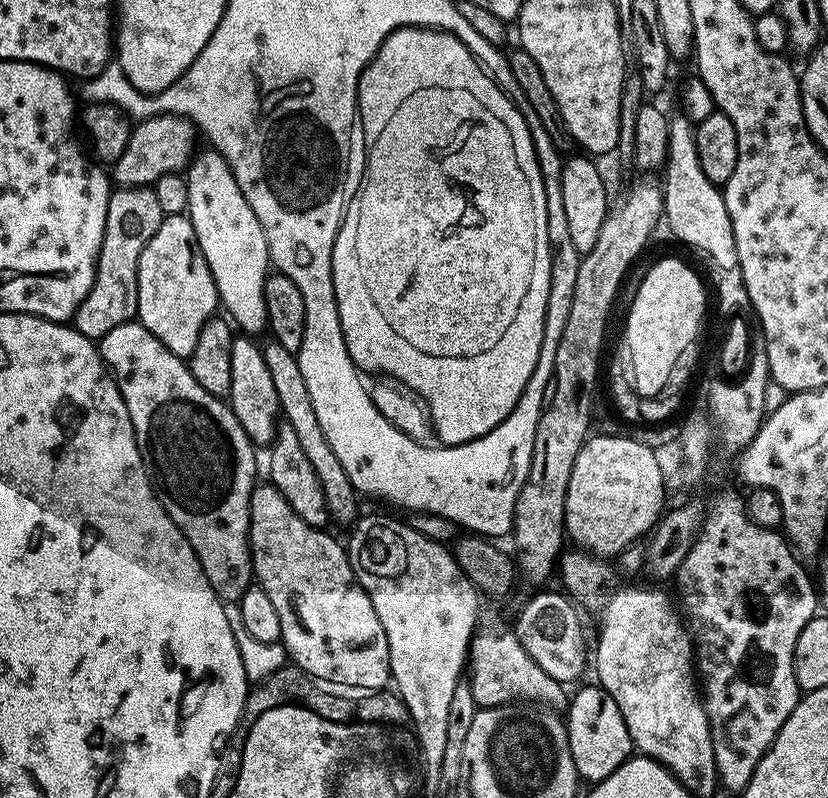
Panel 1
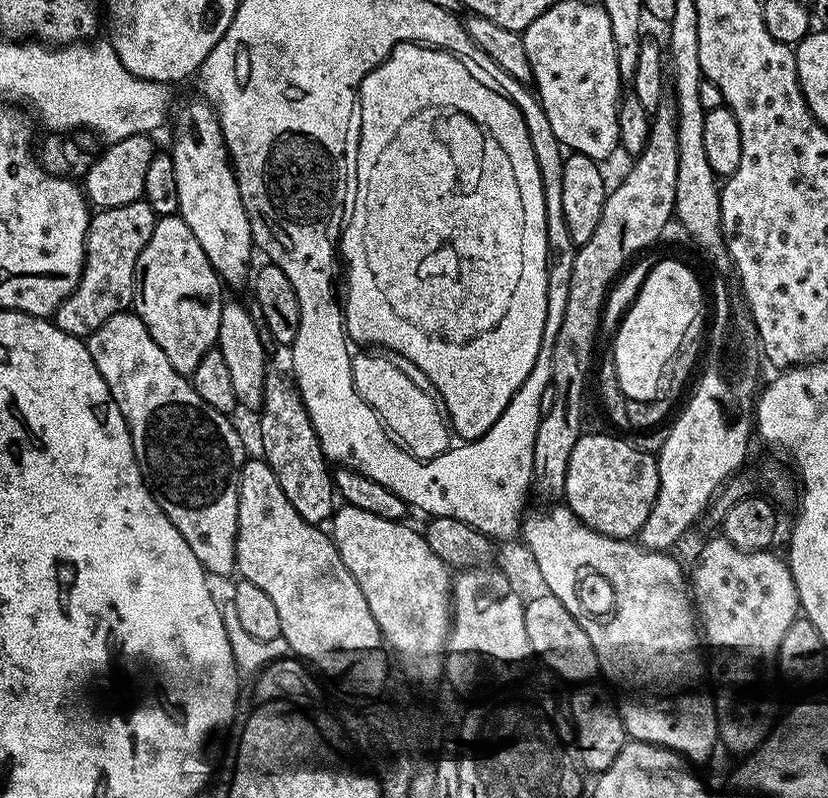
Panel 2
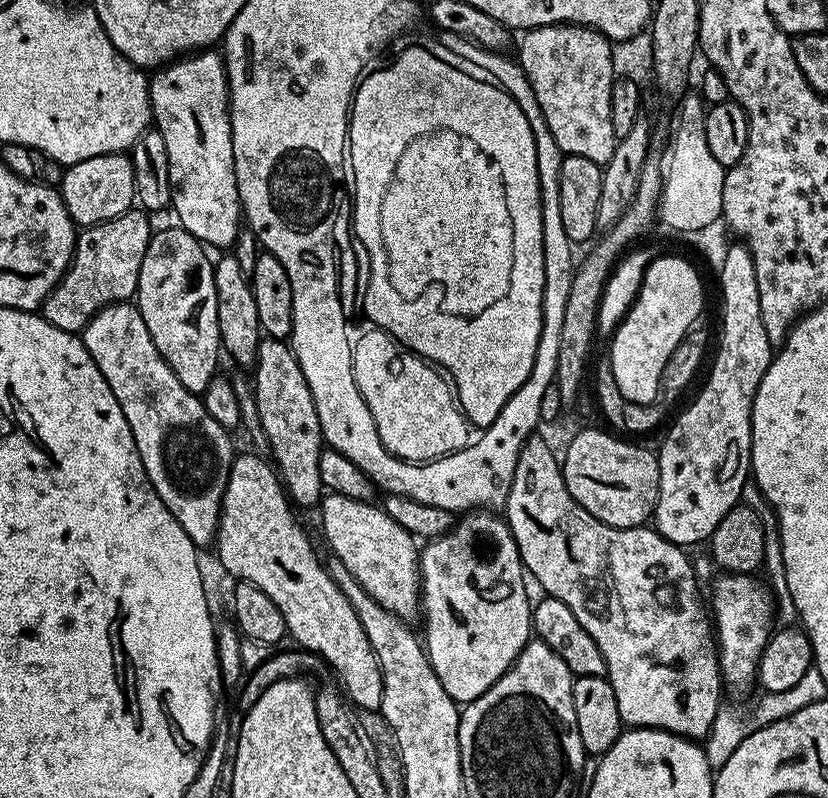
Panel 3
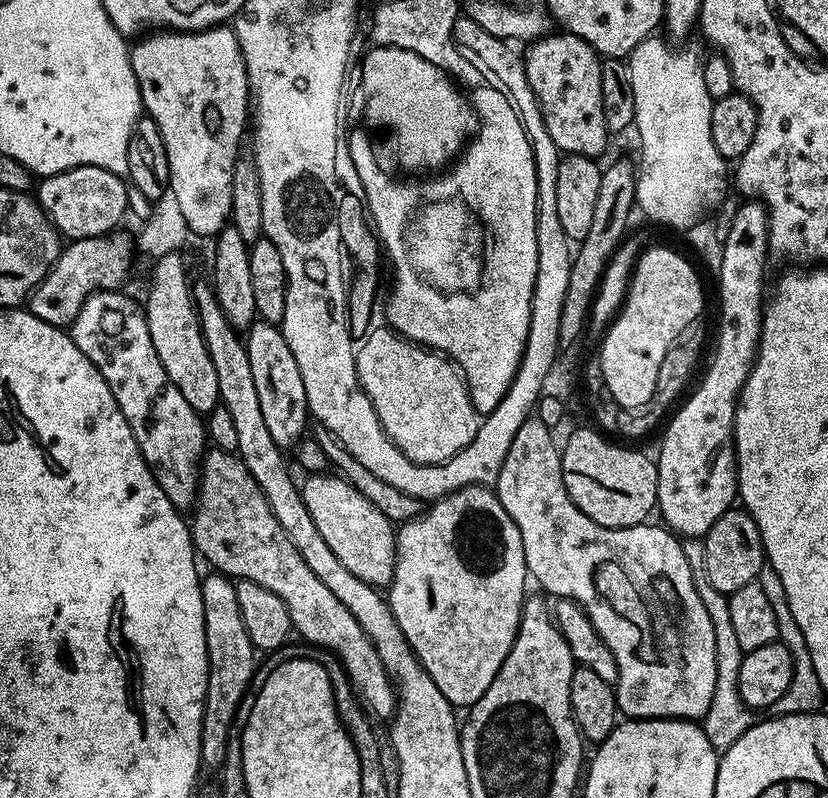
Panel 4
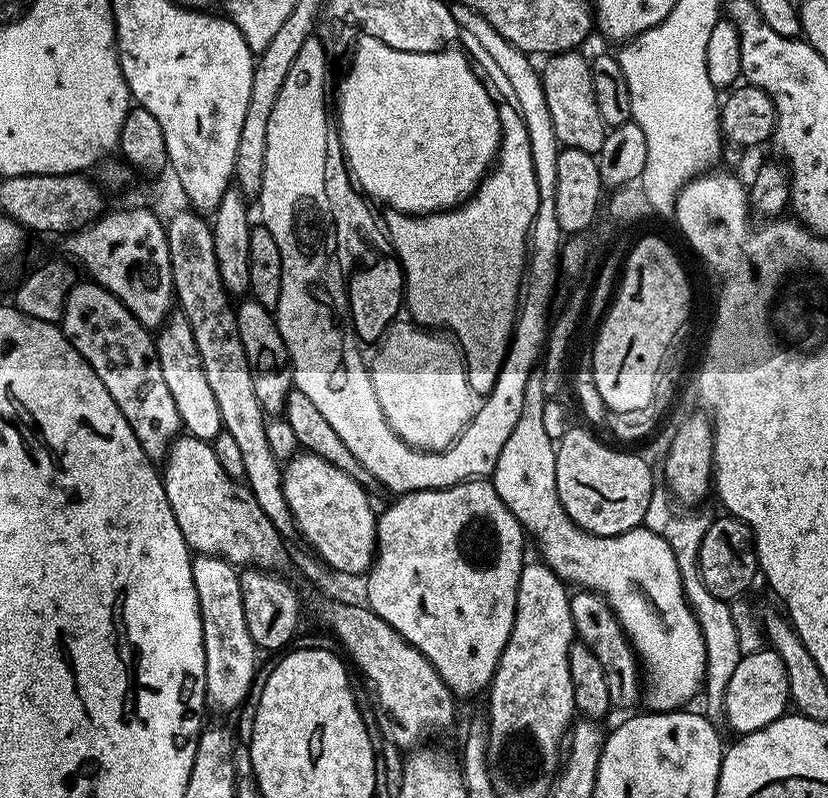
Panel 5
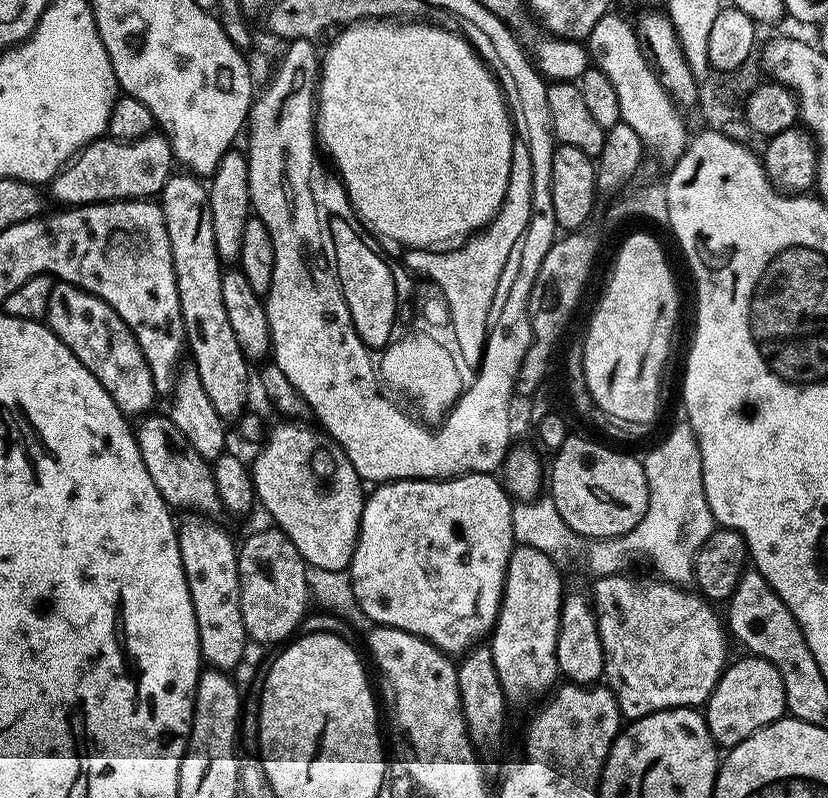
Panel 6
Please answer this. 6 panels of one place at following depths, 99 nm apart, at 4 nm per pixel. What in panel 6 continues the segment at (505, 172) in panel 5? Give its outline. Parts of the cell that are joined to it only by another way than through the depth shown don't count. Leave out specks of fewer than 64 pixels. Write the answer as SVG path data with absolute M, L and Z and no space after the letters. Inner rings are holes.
M523 142L513 143L512 169L510 170L510 182L504 195L502 206L498 214L485 228L467 237L462 246L452 246L447 250L429 250L426 248L414 248L405 251L402 257L403 263L420 276L431 278L438 282L443 293L448 295L450 302L452 286L456 282L472 282L472 294L476 294L476 282L478 282L478 310L474 306L472 310L472 324L460 324L455 326L458 330L458 346L463 347L466 358L479 365L480 358L484 354L484 341L488 339L490 327L490 315L494 308L497 284L500 281L502 270L510 258L512 249L519 245L524 236L526 226L530 222L532 213L532 167L530 166L530 150Z

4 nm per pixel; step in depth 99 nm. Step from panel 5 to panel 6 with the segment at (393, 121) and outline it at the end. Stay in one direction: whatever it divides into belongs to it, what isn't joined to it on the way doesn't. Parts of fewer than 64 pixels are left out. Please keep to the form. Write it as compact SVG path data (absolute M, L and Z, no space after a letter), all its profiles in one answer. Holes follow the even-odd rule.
M366 20L349 24L339 33L340 37L333 42L328 48L328 60L326 56L326 70L321 71L318 77L318 140L322 145L323 151L327 155L332 156L335 160L340 160L340 168L344 168L344 176L348 179L348 188L352 188L352 200L356 200L356 208L366 210L368 220L372 220L372 224L376 224L376 228L382 229L382 234L388 242L393 245L405 244L405 249L426 248L429 250L440 250L445 246L455 245L457 242L463 241L465 238L477 233L481 228L485 228L492 219L498 214L498 210L504 201L504 195L508 189L510 182L510 170L512 169L512 146L514 143L514 120L510 115L510 104L506 99L505 93L500 92L500 88L496 85L494 77L488 73L488 68L482 61L476 57L476 52L459 36L456 32L447 32L444 28L439 28L436 24L424 24L428 22L389 22L383 20Z

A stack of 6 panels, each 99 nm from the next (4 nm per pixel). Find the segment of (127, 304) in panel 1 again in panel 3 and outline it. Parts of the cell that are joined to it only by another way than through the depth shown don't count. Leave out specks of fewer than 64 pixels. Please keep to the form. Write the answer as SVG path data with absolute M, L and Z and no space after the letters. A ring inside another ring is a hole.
M129 210L101 224L87 225L77 235L72 263L42 305L43 318L50 322L50 326L58 326L58 330L67 332L83 333L94 314L112 304L122 304L135 297L142 258L154 235L154 227L148 220L151 220L149 213Z

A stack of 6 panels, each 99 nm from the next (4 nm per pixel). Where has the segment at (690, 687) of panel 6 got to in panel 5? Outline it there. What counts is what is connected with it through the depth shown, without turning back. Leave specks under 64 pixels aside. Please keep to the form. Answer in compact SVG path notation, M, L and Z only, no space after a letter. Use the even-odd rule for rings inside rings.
M576 590L570 596L570 614L576 627L579 643L585 644L602 662L602 670L606 674L606 686L610 690L610 702L612 708L628 708L635 700L639 701L642 696L642 669L638 663L636 651L628 640L623 626L618 618L612 613L603 596L587 590Z

